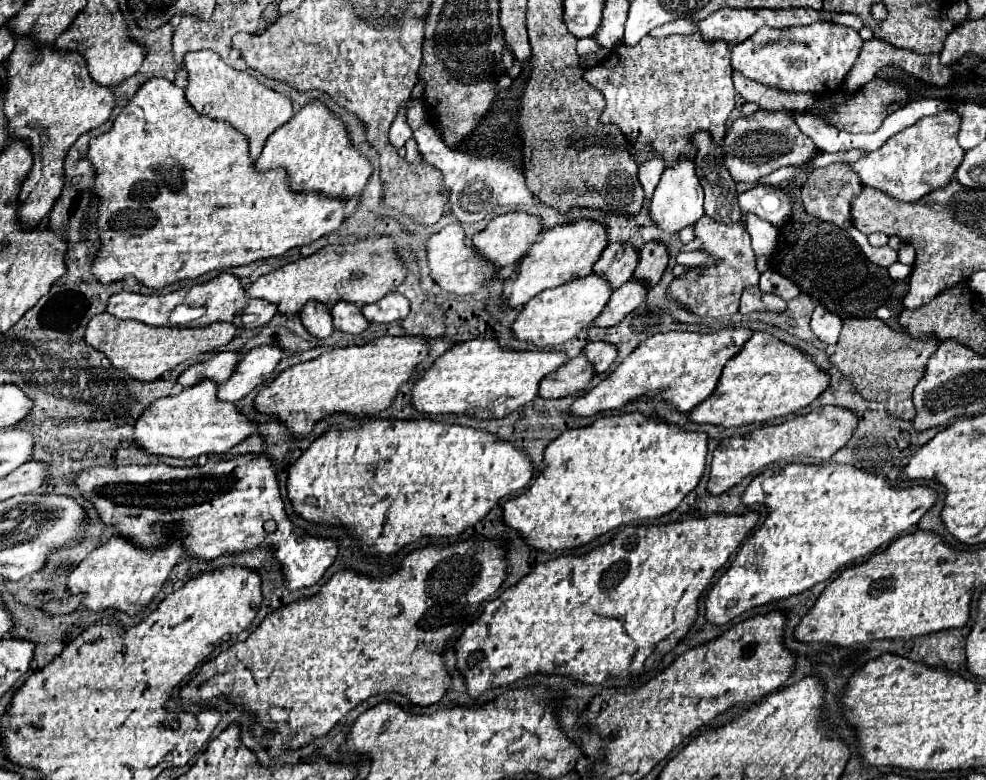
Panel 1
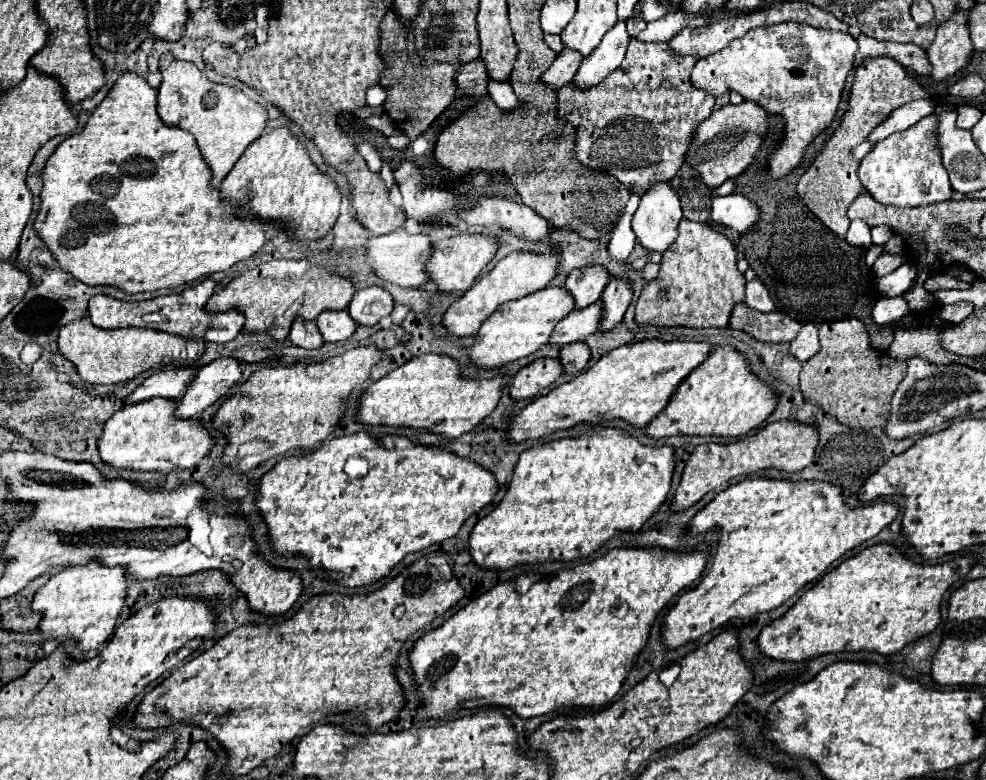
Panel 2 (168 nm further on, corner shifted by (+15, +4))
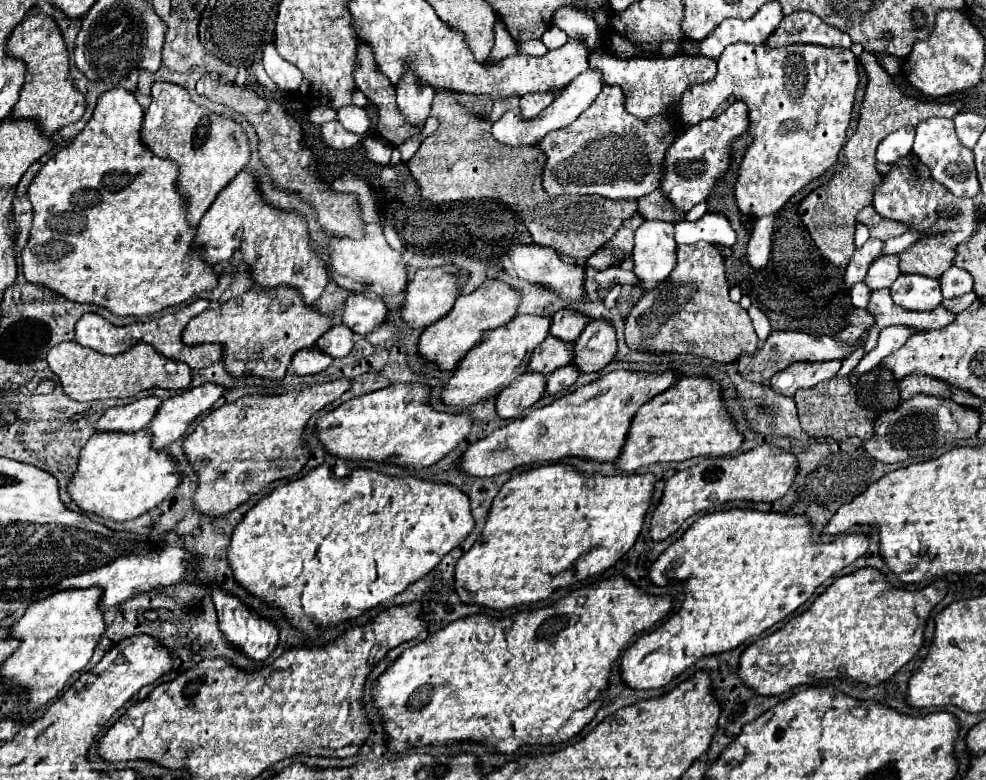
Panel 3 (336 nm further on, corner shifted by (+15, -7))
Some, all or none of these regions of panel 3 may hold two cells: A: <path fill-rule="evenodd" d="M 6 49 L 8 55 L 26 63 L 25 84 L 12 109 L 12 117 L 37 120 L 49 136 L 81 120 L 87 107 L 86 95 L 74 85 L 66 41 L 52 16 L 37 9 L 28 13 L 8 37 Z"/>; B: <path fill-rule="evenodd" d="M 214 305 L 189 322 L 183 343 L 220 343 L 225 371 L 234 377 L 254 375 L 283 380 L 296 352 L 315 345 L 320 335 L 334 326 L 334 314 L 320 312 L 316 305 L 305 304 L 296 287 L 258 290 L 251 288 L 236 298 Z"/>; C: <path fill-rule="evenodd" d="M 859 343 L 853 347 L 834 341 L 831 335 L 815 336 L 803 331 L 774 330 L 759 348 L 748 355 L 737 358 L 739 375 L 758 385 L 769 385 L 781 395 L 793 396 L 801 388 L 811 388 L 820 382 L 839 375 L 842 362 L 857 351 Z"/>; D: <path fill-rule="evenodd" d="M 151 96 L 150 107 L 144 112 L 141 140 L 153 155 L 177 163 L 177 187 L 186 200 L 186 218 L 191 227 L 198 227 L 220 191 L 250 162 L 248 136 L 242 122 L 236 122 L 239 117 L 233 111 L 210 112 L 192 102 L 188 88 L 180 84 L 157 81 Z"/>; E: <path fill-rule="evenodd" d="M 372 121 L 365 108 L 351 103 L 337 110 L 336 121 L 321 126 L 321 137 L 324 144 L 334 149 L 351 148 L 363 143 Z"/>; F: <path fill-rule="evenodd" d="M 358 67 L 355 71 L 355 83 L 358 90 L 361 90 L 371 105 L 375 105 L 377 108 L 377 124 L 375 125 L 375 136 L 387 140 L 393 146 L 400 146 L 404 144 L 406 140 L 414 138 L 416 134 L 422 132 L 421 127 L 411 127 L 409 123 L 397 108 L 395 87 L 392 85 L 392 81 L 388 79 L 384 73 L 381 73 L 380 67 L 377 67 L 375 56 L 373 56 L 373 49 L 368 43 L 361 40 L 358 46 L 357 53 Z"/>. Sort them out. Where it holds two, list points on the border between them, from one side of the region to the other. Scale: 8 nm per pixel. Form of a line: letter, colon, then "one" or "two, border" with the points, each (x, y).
A: one
B: one
C: two, border (842, 361), (828, 359), (793, 362), (777, 371), (768, 383)
D: one
E: two, border (336, 121), (348, 130), (364, 136)
F: one

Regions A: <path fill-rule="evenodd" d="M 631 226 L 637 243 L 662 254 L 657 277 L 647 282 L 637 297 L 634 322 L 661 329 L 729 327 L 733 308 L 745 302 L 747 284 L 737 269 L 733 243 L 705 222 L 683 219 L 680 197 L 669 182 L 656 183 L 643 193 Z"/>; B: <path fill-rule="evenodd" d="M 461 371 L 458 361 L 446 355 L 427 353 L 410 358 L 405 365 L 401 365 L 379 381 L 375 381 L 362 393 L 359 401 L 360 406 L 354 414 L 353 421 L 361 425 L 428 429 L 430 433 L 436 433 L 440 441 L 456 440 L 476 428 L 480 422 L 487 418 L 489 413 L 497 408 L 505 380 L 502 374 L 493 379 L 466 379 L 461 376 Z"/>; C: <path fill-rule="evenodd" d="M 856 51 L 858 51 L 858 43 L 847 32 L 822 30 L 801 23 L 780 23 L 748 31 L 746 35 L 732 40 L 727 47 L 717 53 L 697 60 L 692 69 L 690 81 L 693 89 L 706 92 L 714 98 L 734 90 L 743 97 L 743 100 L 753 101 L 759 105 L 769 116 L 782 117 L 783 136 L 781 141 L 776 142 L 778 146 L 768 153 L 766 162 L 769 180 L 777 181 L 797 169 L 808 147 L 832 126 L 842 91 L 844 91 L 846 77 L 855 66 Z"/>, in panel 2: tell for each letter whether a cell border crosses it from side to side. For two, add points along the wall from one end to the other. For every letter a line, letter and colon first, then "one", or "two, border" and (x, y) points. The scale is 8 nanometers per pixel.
A: two, border (682, 218), (677, 224), (676, 238), (662, 254)
B: one
C: one

